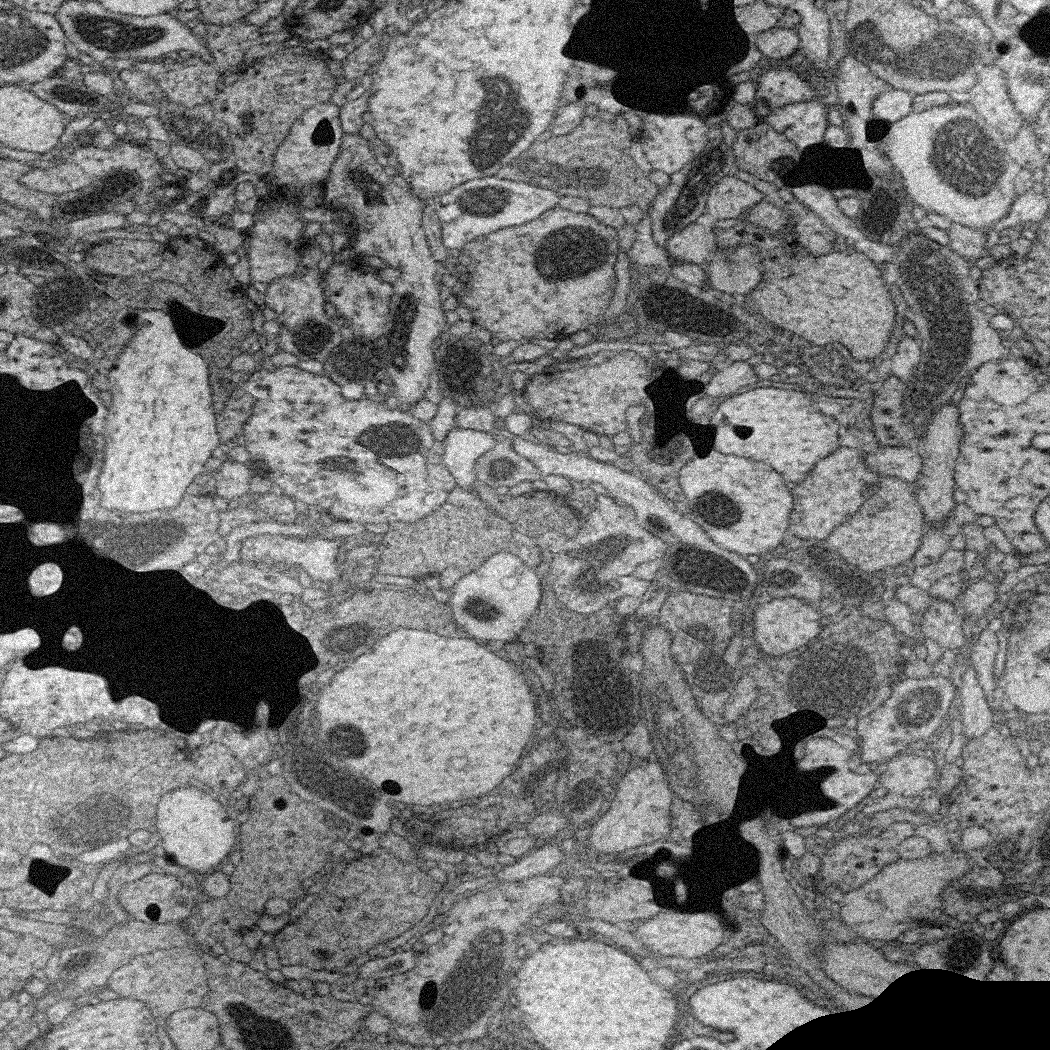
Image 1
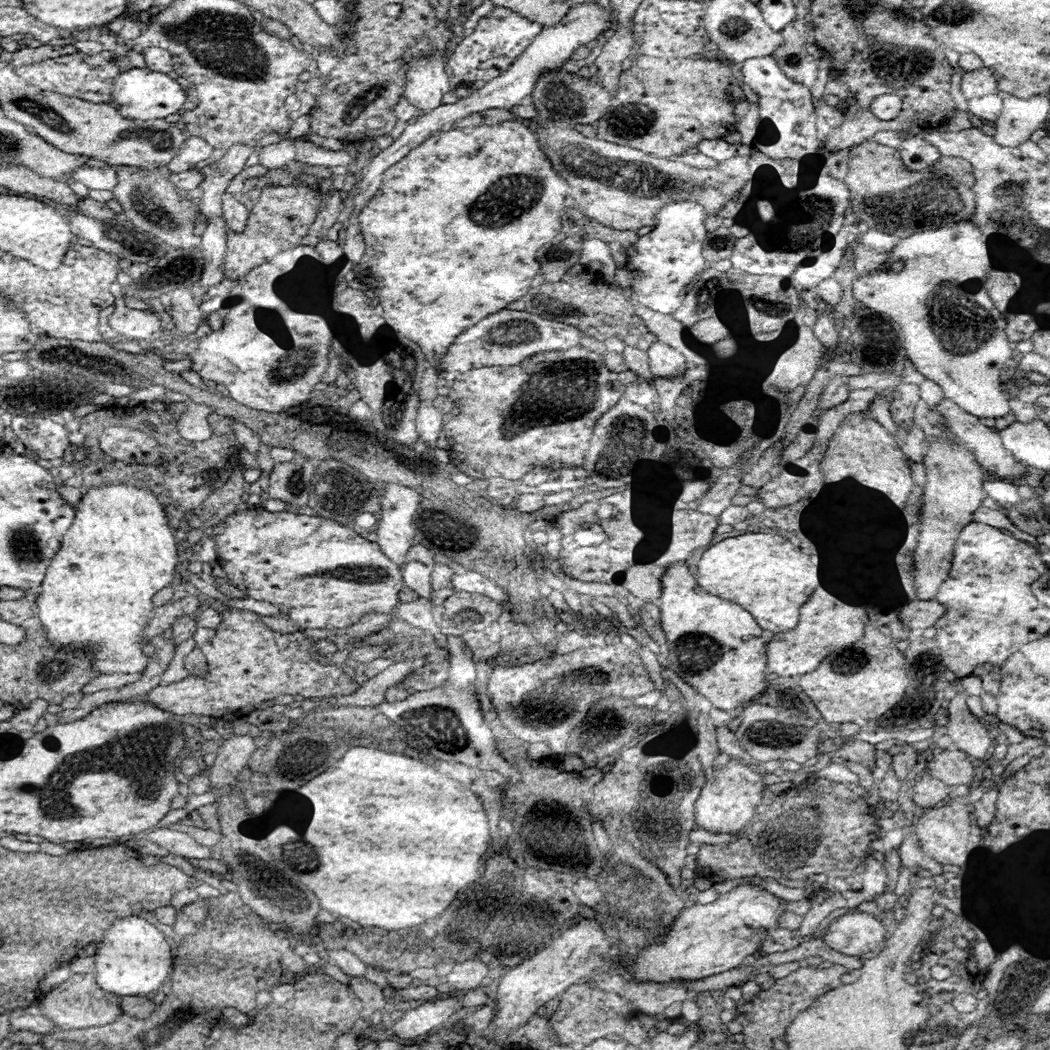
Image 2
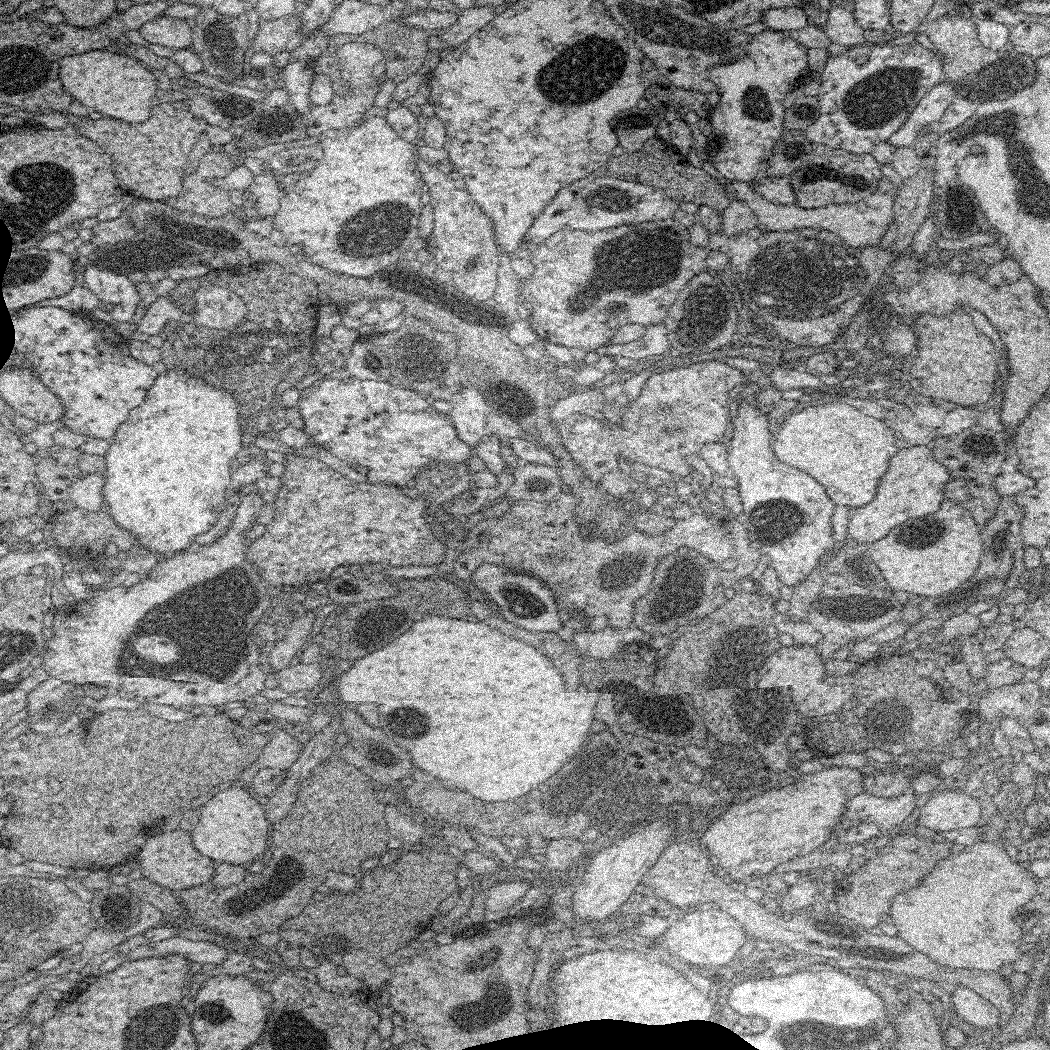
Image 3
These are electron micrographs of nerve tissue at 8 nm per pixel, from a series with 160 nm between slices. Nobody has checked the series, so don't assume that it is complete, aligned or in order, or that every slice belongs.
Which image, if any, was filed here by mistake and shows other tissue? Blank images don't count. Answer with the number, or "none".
none

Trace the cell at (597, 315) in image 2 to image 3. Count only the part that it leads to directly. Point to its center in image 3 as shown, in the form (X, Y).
(657, 164)

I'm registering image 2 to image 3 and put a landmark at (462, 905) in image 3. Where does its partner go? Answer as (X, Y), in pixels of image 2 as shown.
(359, 1044)

